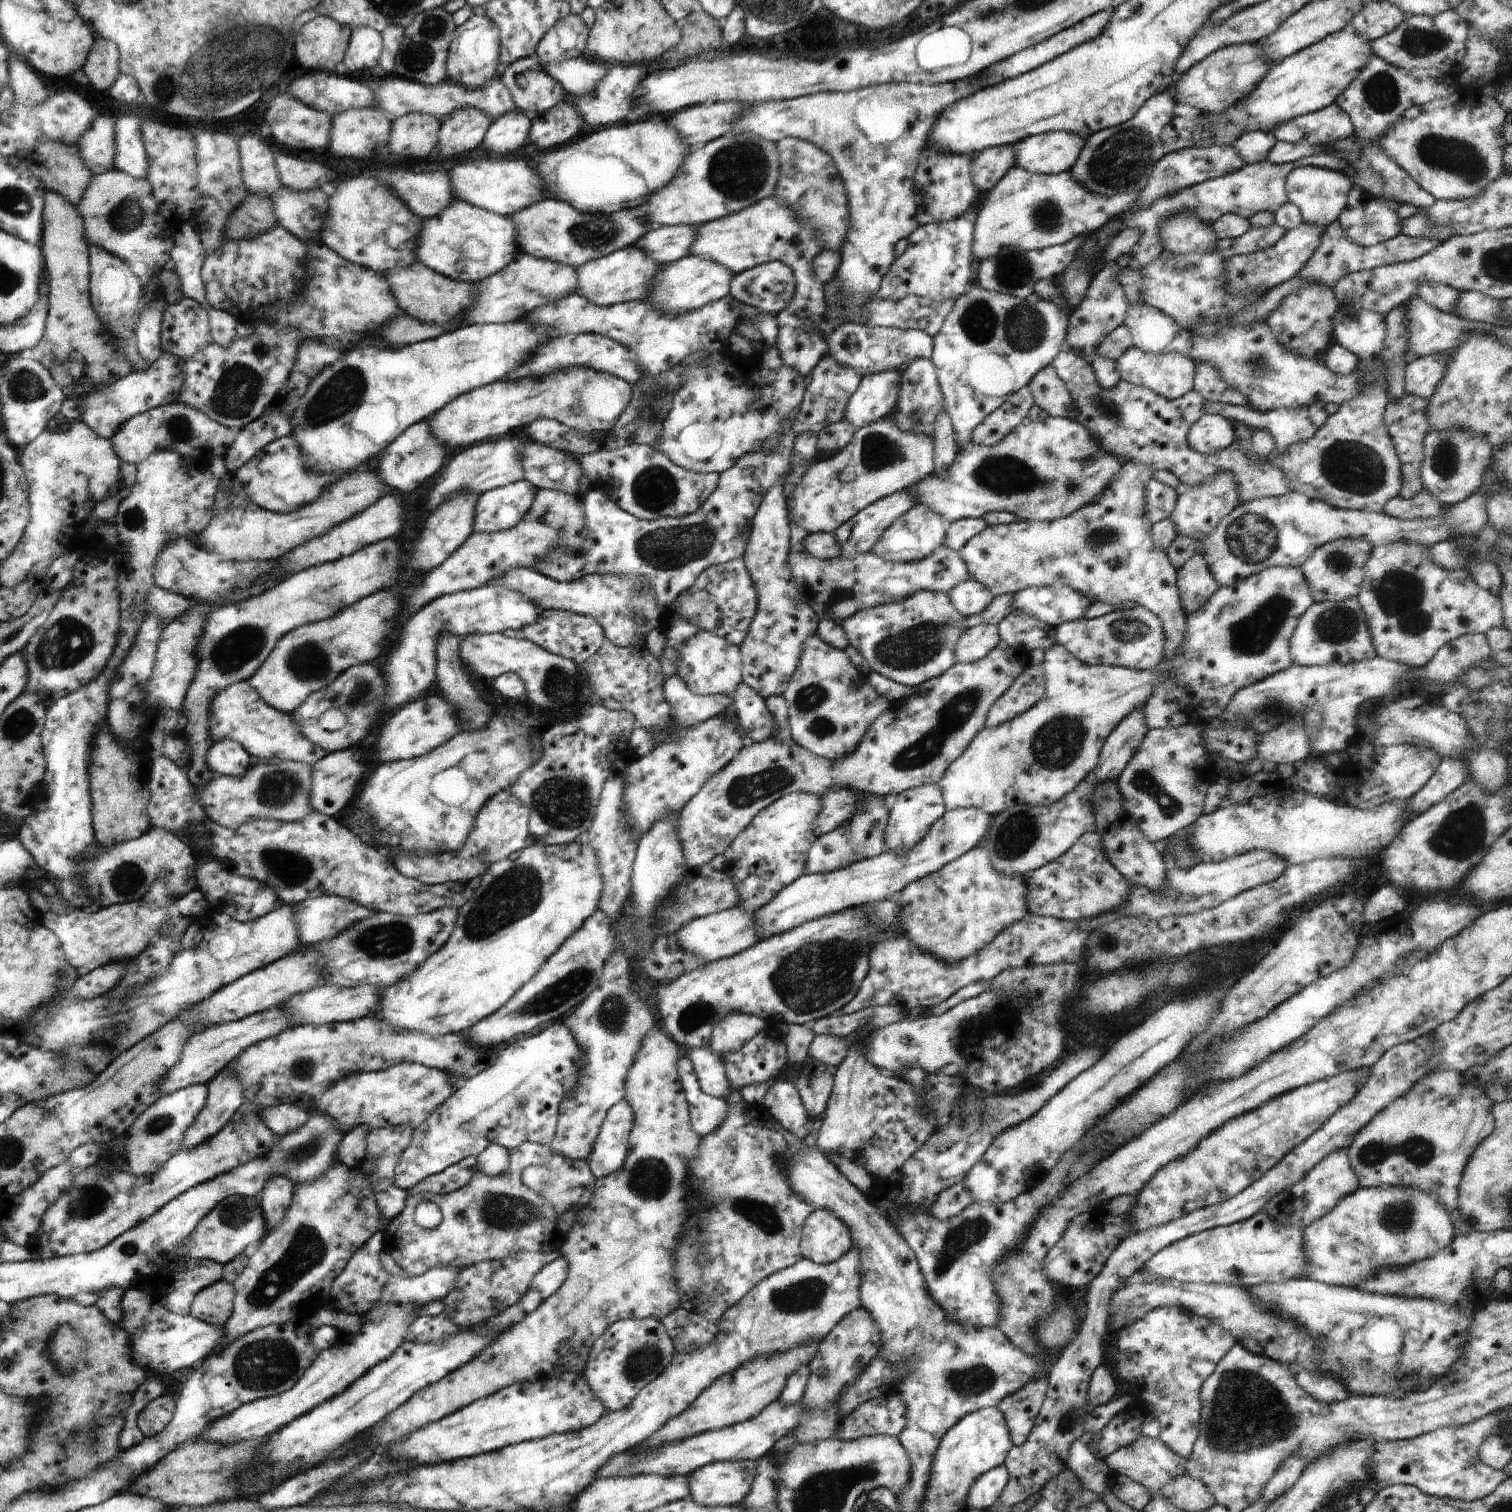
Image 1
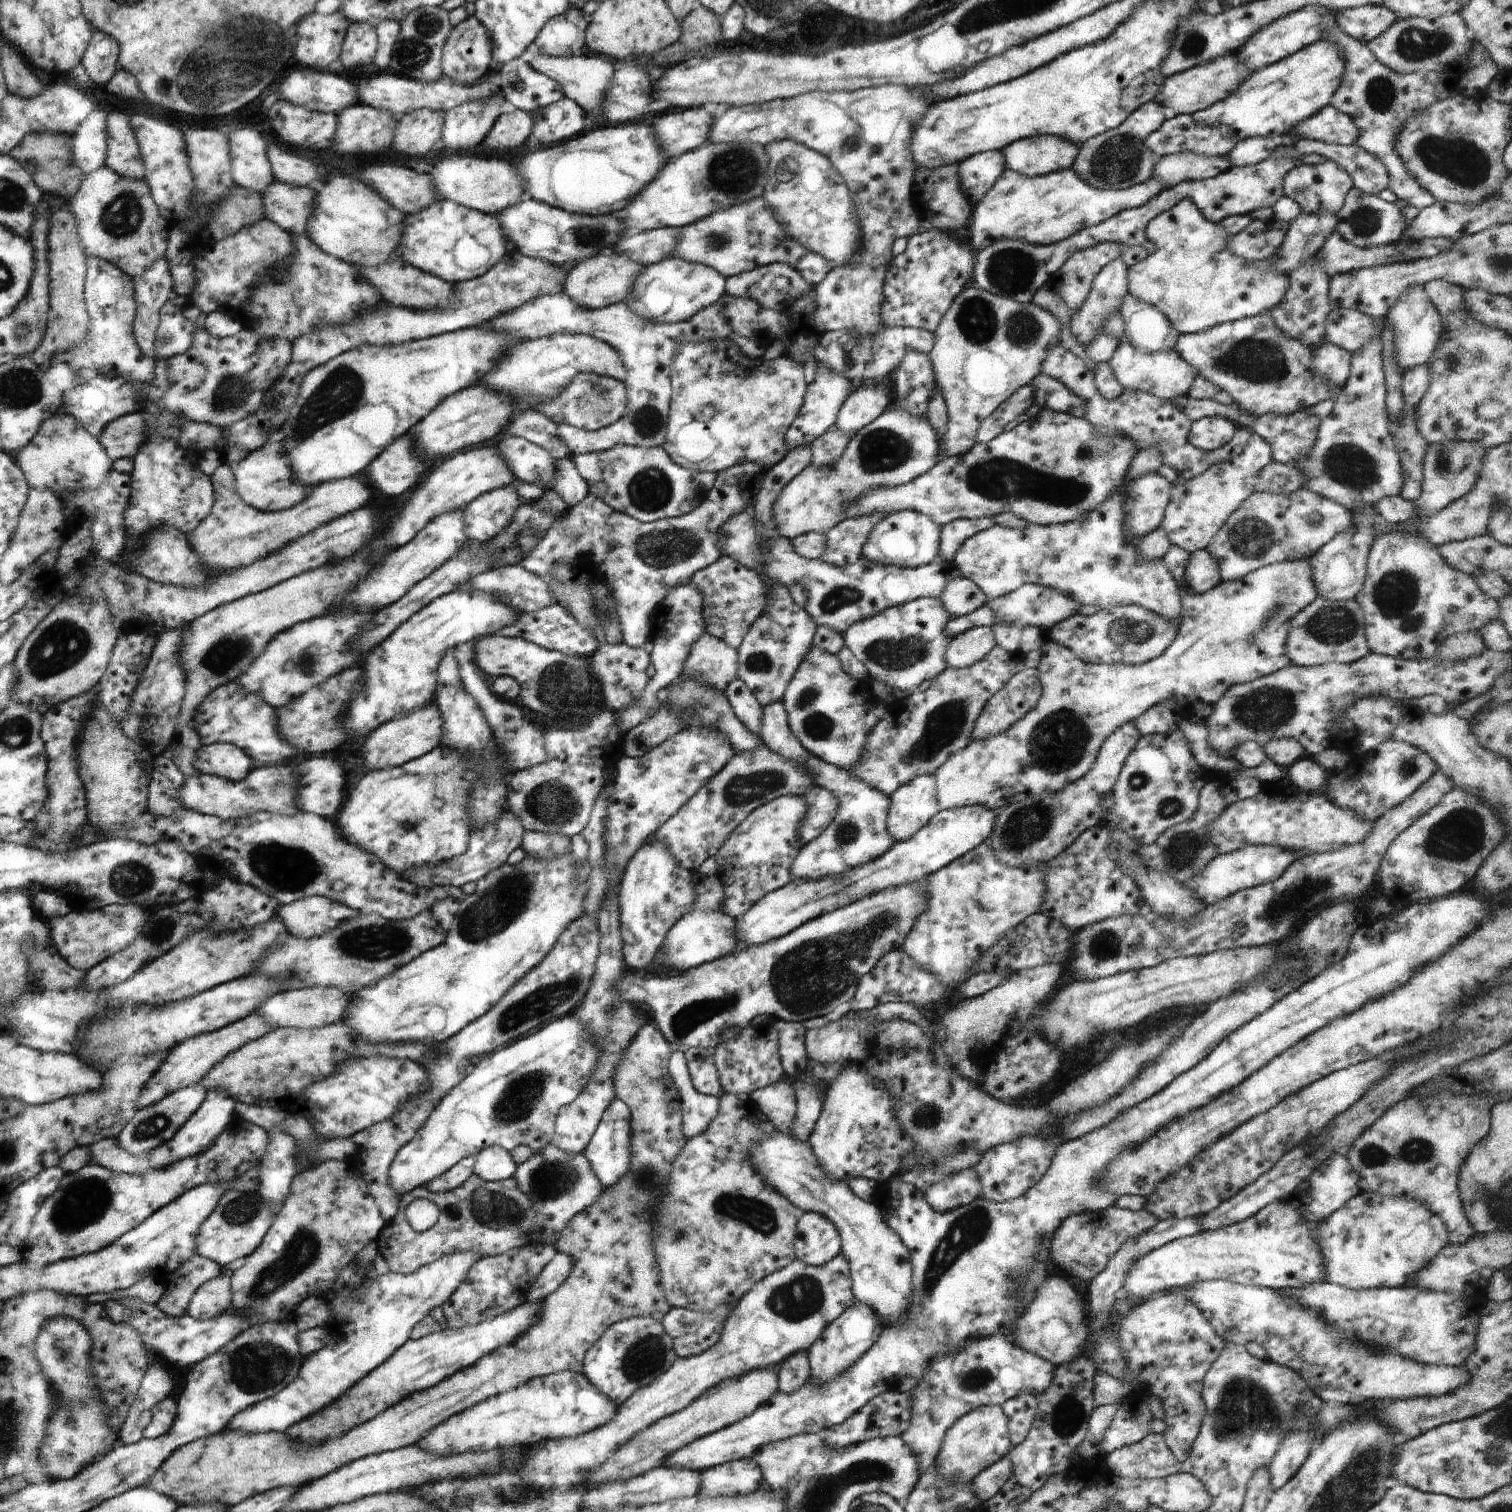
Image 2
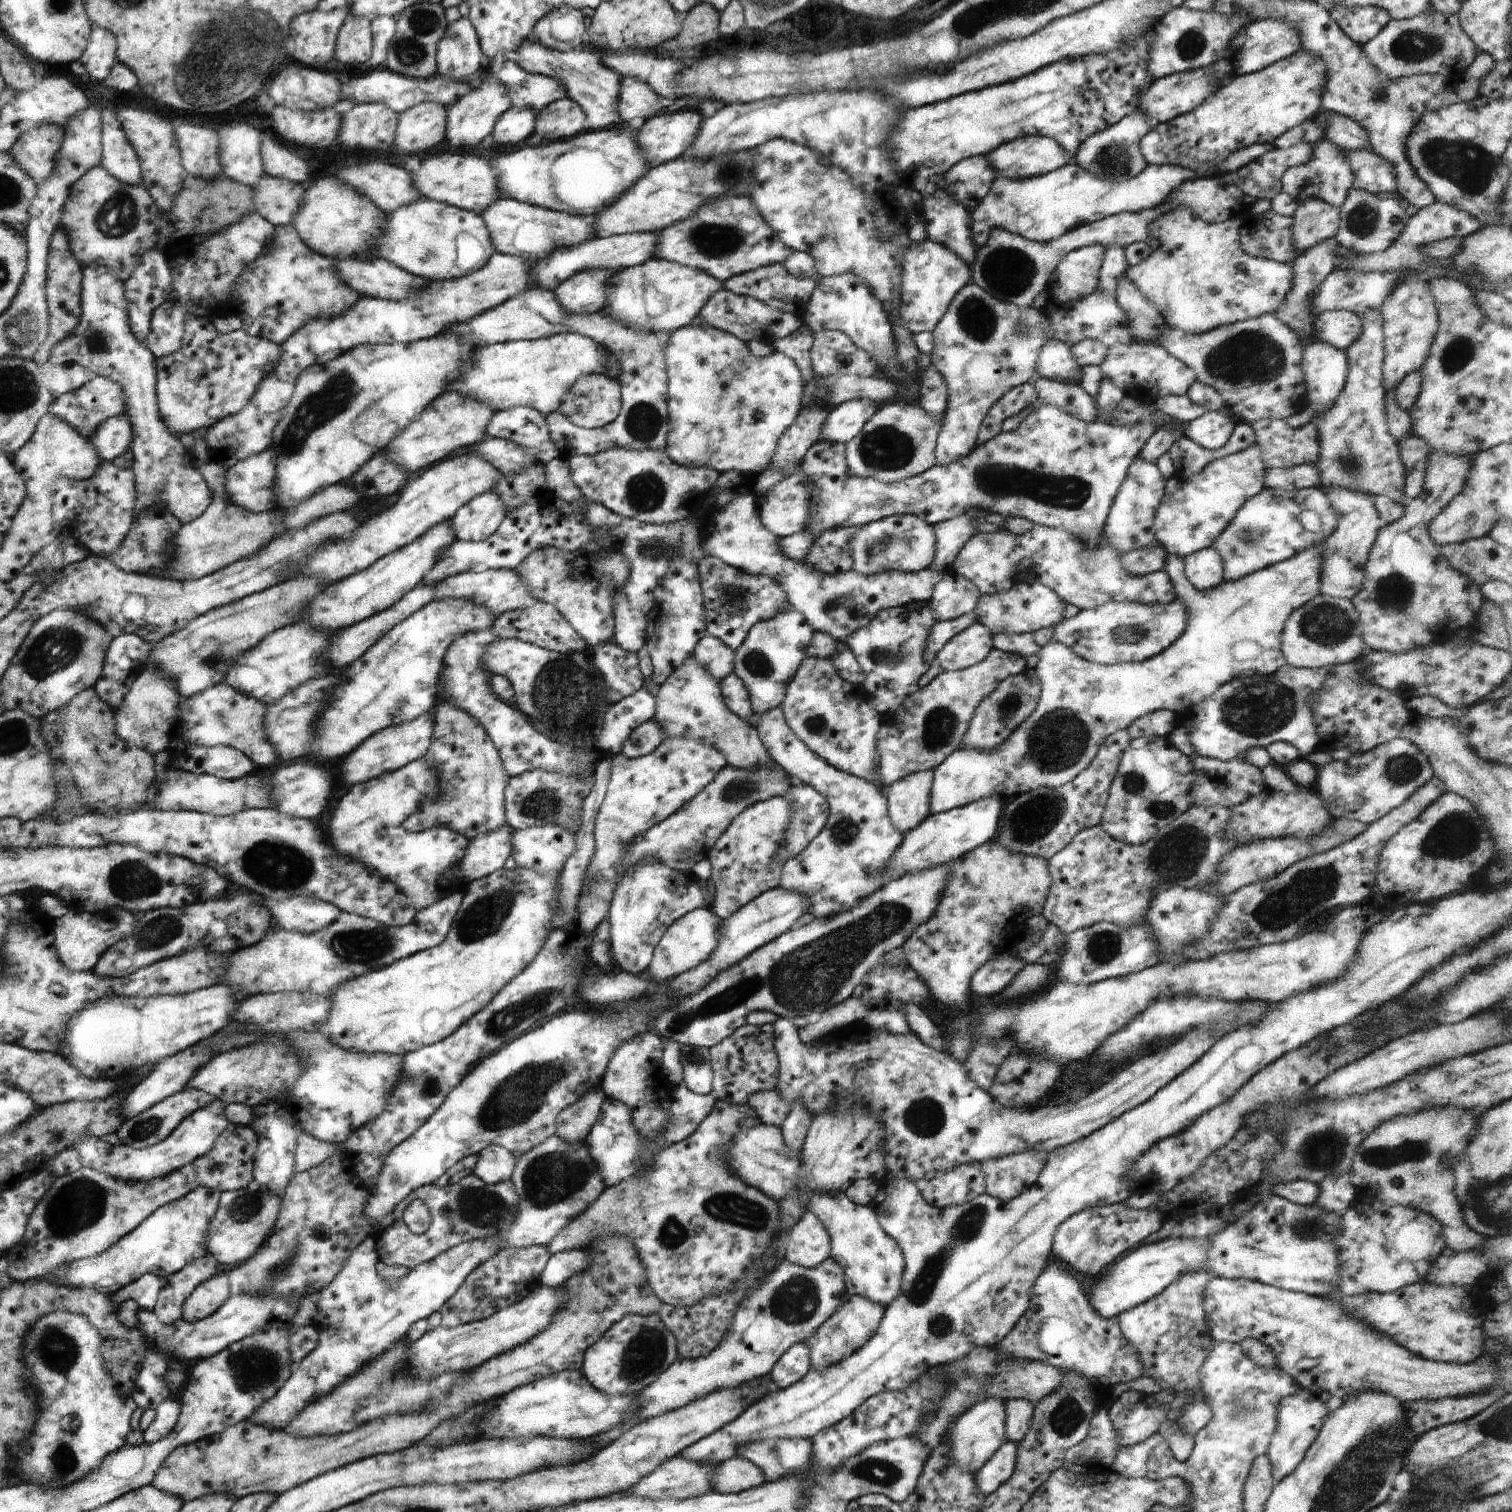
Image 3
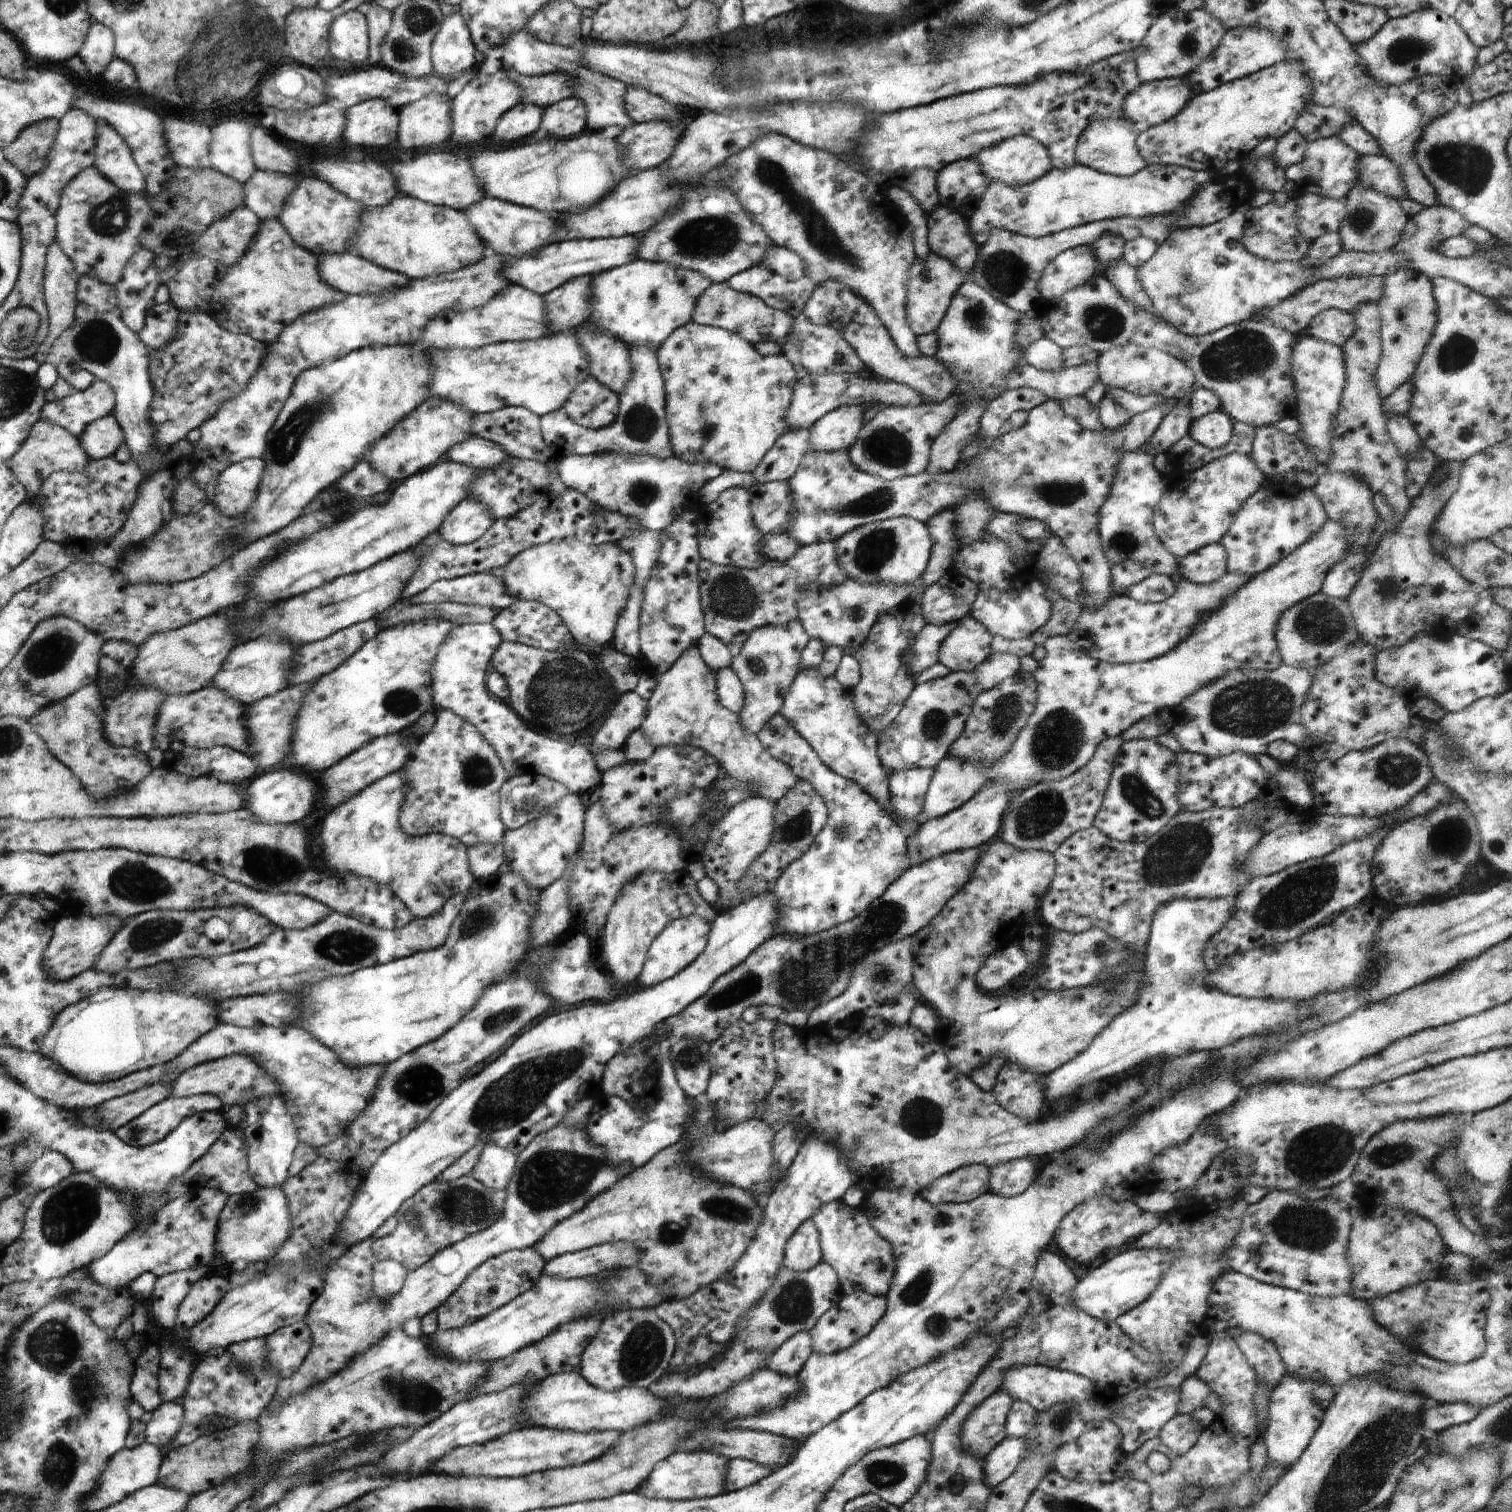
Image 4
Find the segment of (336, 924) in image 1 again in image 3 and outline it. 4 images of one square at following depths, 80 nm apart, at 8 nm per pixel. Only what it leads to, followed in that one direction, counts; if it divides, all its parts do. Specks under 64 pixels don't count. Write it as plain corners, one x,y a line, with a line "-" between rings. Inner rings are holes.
295,896
281,901
260,898
258,901
270,909
275,927
296,933
324,930
343,914
335,904
316,897

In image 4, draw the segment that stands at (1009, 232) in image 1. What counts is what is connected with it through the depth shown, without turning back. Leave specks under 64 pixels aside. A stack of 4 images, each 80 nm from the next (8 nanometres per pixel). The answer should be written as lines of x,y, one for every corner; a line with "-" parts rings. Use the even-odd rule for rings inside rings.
1076,163
1067,171
1053,168
1026,184
992,181
968,219
969,232
972,240
981,247
994,229
1038,238
1094,221
1168,214
1178,205
1187,203
1203,184
1219,176
1219,173
1195,171
1178,165
1155,164
1146,165
1131,177
1119,177

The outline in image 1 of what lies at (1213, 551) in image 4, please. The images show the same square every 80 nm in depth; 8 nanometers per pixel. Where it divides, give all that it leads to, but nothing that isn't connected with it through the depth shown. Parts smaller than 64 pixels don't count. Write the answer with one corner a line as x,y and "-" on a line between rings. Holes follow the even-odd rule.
1200,551
1187,558
1177,570
1177,589
1185,618
1186,614
1199,611
1218,587

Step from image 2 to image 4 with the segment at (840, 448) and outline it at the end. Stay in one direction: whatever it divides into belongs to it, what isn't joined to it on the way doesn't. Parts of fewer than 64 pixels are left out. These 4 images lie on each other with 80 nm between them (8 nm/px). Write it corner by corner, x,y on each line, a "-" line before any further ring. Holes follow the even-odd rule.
1047,398
1042,404
1036,405
1032,408
1032,410
1029,410
1029,417
1024,424
1021,424
1009,433
997,436
996,443
992,443
983,453
978,453
977,457
960,461
952,470
946,472
931,473
924,471
917,475
900,477
892,479
891,481
884,480
878,475
871,475
856,470
856,467
851,463
847,451
837,450
828,452
809,449
806,451
806,454
804,454
803,459
800,460
800,464
798,465
796,472
788,481
793,494
793,505
795,508
793,525
791,526
791,532
788,534
792,535
797,540
799,546
804,546
827,540
836,541
843,534
846,534
855,528
876,521
880,522
892,517
910,517
926,524
929,520
932,520
936,515
938,515
940,511
944,511
945,509
954,510
954,507
962,503
968,495
978,492
981,493
993,506
993,508
998,510
1000,513
1014,514
1016,516
1023,517
1024,519
1036,519
1041,523
1045,522
1045,525
1050,532
1054,533
1058,538
1060,538
1060,540
1062,540
1063,545
1066,548
1066,552
1072,555
1072,558
1079,564
1079,567
1083,572
1083,585
1085,586
1085,606
1083,608
1095,609
1096,607
1101,607
1113,594
1111,586
1111,566
1107,561
1107,558
1104,556
1101,545
1101,536
1099,535
1101,508
1110,494
1117,473
1117,468
1119,467
1123,456
1127,453
1143,450
1144,446
1149,442
1151,436
1156,432
1158,426
1160,426
1164,415
1165,412
1161,408
1154,407
1149,411
1131,415
1129,417
1129,421
1124,424
1123,427
1117,429
1105,429
1102,427
1101,429
1088,430
1087,428
1081,427
1080,424
1078,424
1072,417
1069,417
1066,413
1064,413
1058,402
1054,399

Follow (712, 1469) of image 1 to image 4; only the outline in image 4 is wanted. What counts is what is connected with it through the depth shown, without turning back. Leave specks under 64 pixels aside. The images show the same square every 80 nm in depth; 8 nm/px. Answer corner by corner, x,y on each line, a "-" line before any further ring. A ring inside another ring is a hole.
733,1458
727,1464
726,1490
739,1491
770,1474
769,1468
746,1459

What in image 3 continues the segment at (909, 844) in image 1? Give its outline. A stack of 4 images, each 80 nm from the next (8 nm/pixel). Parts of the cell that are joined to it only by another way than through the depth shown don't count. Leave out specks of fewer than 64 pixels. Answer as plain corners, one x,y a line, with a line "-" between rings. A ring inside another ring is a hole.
932,769
918,771
886,789
889,820
903,836
931,815
932,781

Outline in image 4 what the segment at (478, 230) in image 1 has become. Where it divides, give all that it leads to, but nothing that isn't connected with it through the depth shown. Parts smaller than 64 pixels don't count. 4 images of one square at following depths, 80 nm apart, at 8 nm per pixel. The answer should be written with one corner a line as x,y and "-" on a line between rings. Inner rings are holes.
400,193
386,207
367,210
360,219
363,228
353,239
350,252
385,269
404,273
408,278
423,279
453,273
479,263
485,256
484,240
465,211
433,205

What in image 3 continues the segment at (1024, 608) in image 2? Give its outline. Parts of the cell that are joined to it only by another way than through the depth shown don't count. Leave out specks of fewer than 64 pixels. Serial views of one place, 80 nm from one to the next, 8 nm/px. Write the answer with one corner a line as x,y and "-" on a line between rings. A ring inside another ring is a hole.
1020,578
1007,591
982,595
973,612
978,615
979,622
993,635
996,633
1024,634
1034,632
1039,628
1058,625
1063,620
1062,614
1067,604
1040,581

